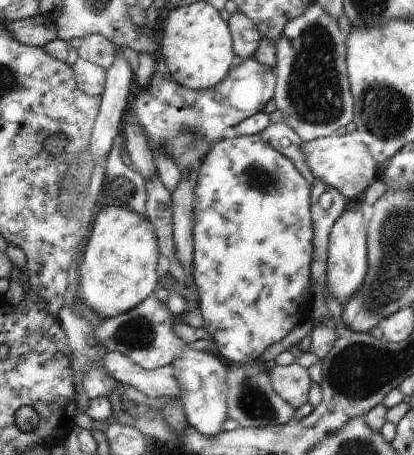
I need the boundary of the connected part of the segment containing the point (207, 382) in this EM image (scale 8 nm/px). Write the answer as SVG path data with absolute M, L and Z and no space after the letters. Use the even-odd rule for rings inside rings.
M186 345L186 349L170 363L174 365L174 377L178 383L180 393L179 403L182 405L184 417L189 425L210 439L218 437L224 430L224 423L228 419L228 401L226 401L226 371L227 363L221 361L211 352L192 349Z

